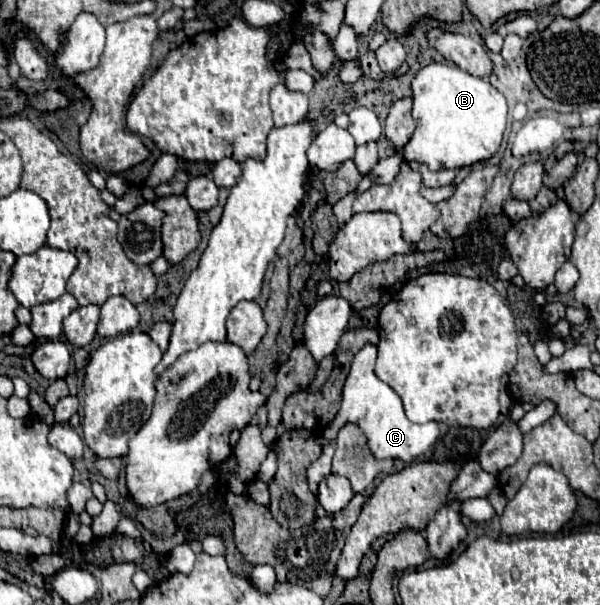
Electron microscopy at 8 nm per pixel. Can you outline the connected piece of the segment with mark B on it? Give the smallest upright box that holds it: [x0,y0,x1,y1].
[402,63,506,171]

